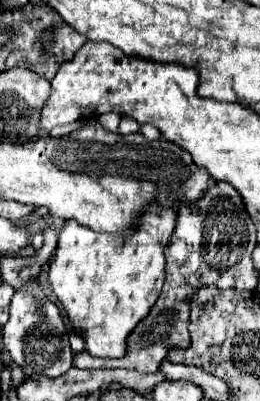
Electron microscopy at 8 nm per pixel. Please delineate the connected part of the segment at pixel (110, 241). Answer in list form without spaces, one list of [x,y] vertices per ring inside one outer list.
[[[148,203],[138,221],[140,229],[130,235],[96,233],[78,221],[66,221],[66,225],[60,229],[58,247],[50,261],[50,283],[74,329],[82,331],[84,339],[88,341],[88,353],[94,357],[122,357],[128,333],[150,313],[152,305],[156,303],[164,283],[164,247],[168,245],[176,227],[176,215],[176,205],[162,207],[158,203]]]

